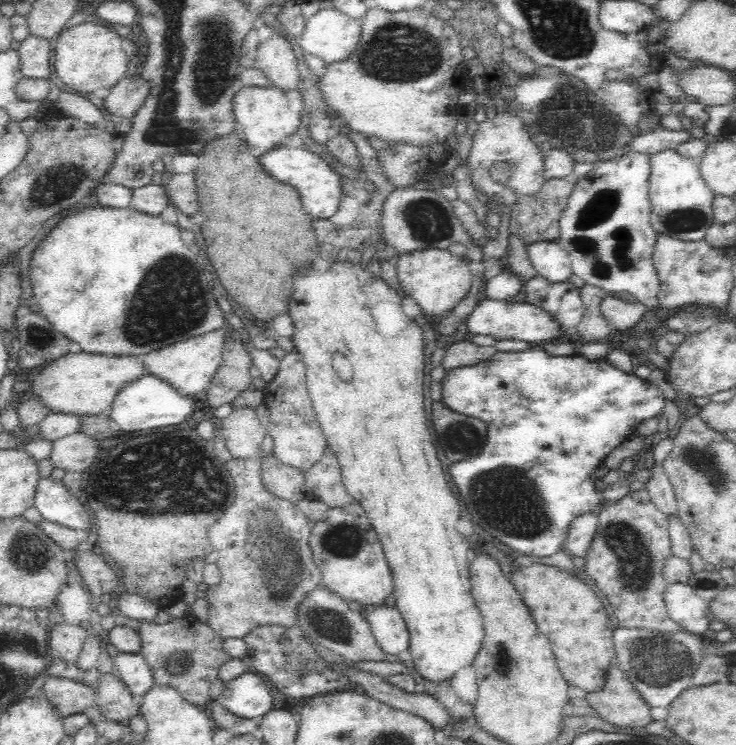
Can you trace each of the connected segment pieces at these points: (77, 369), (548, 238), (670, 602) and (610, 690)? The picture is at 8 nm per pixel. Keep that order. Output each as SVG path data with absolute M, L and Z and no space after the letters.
M68 352L40 371L34 382L34 396L53 407L54 412L72 412L82 416L109 413L118 396L130 384L150 375L140 354L96 354Z
M547 179L542 188L534 194L518 193L511 202L509 236L522 240L524 246L538 242L552 242L559 239L559 220L573 191L573 179Z
M670 583L666 587L663 599L669 617L680 628L698 636L709 630L705 619L708 602L700 597L688 583Z
M614 664L606 678L606 688L600 694L586 694L586 698L592 708L596 710L596 716L606 722L620 728L648 728L654 722L652 705L642 697L640 691L634 687L627 677L626 671Z

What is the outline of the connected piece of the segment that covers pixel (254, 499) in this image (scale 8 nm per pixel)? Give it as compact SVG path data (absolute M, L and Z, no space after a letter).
M231 457L227 465L236 484L237 498L226 516L222 516L220 522L216 522L210 530L210 541L214 550L204 560L214 562L220 567L222 584L204 587L209 602L207 624L223 639L242 638L258 624L281 623L285 626L296 626L294 611L298 601L309 590L320 585L321 574L313 561L313 552L309 545L312 524L295 503L280 498L265 488L257 457Z

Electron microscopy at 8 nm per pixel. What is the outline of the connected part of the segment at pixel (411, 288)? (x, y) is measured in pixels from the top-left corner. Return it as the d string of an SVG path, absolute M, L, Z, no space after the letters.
M430 248L424 252L414 252L412 254L402 254L396 259L397 279L405 295L413 297L421 306L422 312L430 319L446 317L470 292L472 282L472 272L466 267L465 257L456 257L446 249Z

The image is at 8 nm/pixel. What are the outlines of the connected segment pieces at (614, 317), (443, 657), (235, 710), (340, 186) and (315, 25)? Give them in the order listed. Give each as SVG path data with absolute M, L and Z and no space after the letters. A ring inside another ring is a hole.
M609 294L600 306L602 314L616 333L636 328L646 318L649 309L649 306L636 299L622 300Z
M336 256L328 258L330 264L328 268L320 270L313 261L300 263L294 268L292 274L292 284L290 284L290 294L286 297L285 312L292 318L292 334L290 334L290 344L294 346L294 352L302 358L305 365L306 389L309 394L314 410L316 421L318 421L322 434L326 439L329 448L336 457L339 464L340 475L344 489L348 494L355 498L367 512L368 518L378 533L378 538L384 547L386 560L390 563L394 577L394 596L396 608L400 611L410 633L410 648L408 657L412 660L416 670L428 679L444 680L452 677L453 674L473 662L474 655L483 639L483 625L479 610L476 608L473 596L471 595L471 584L469 581L468 563L470 548L466 544L462 533L458 531L457 524L460 520L460 508L458 508L458 498L448 486L448 480L444 476L444 468L438 459L437 447L434 446L428 422L426 422L426 412L424 410L424 368L426 356L426 344L424 343L424 330L414 318L410 318L402 309L402 296L396 287L390 285L382 274L370 272L368 267L360 262L352 260L336 260ZM336 353L346 356L346 360L352 365L352 376L350 380L342 380L333 368L333 355Z
M246 670L225 682L224 690L215 698L216 704L238 718L263 718L274 708L273 692L260 673Z
M278 147L262 158L262 164L280 180L294 185L301 196L304 209L312 219L328 220L341 209L344 192L344 176L337 172L321 155L308 148Z
M325 7L315 16L308 18L306 32L302 34L299 43L307 54L317 56L326 63L344 62L354 54L356 46L362 40L361 20L350 18L335 7Z

